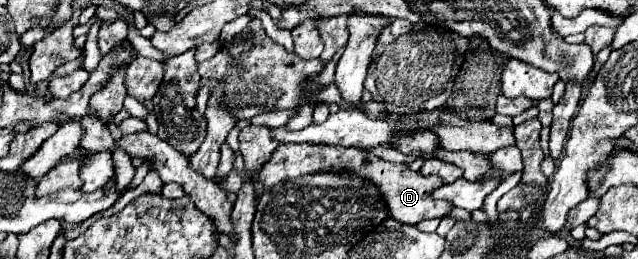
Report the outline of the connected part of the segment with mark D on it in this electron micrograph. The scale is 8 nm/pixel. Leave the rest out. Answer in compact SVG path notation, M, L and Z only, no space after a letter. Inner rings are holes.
M304 143L302 145L280 145L276 155L272 155L272 163L268 163L268 167L264 167L264 187L268 191L268 187L274 187L276 183L280 183L280 179L294 179L300 175L308 175L312 171L324 171L324 167L348 167L348 171L356 171L358 175L372 179L372 183L376 183L376 187L380 187L384 201L388 203L390 217L394 217L400 223L418 225L424 219L442 219L442 217L450 215L450 211L452 211L452 203L432 199L432 191L444 185L438 175L424 177L424 175L412 171L408 165L384 161L384 159L380 159L372 153L366 153L364 149L356 149L356 147L328 147L328 145L312 147L308 143L306 145Z

